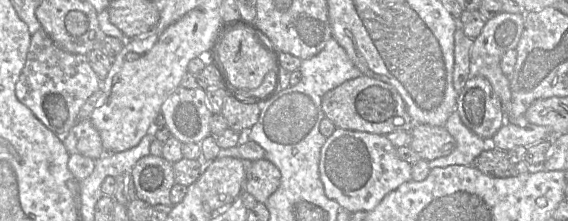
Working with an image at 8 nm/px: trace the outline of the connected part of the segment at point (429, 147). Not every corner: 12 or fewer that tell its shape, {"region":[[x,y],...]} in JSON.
{"region":[[414,124],[409,147],[423,160],[447,156],[456,141],[445,126]]}

